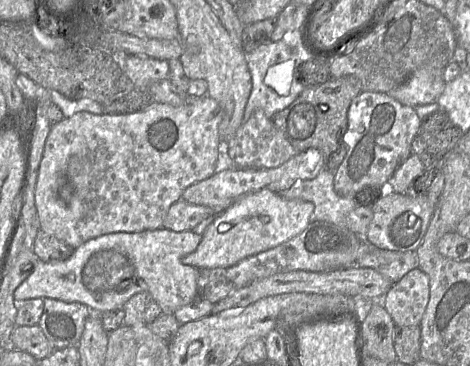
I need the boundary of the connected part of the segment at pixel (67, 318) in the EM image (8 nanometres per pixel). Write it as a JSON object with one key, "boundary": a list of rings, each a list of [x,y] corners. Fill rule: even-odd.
{"boundary":[[[44,298],[38,326],[54,350],[78,346],[85,322],[95,311],[78,302]]]}

